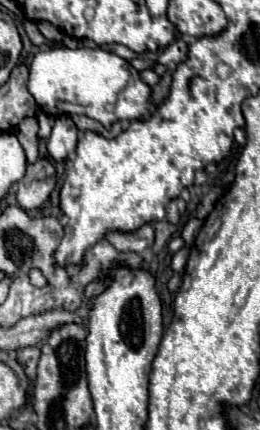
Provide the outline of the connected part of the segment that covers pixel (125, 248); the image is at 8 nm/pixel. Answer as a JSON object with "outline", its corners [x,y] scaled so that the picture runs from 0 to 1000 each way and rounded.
{"outline":[[[554,521],[515,540],[462,540],[462,535],[408,540],[400,553],[462,586],[546,591],[592,563],[592,530],[585,530],[585,521]]]}

